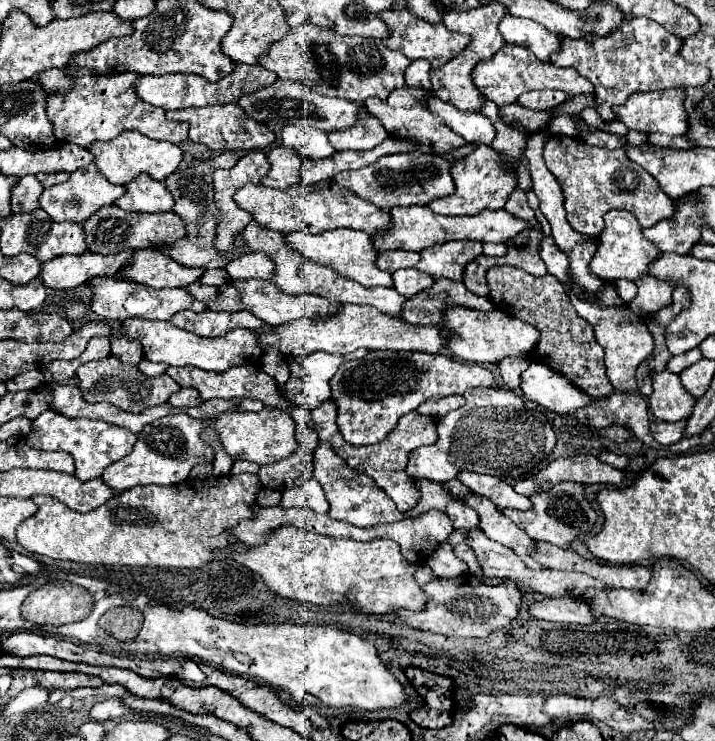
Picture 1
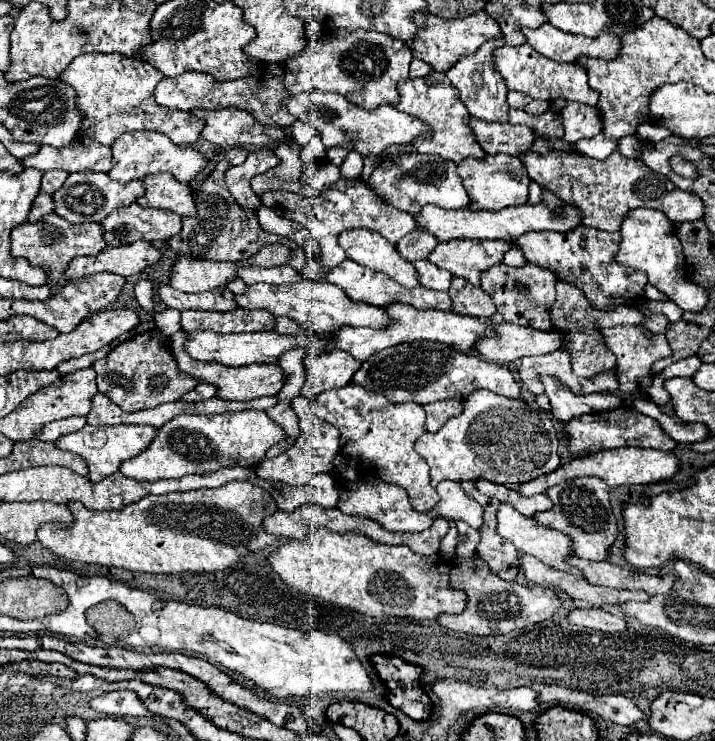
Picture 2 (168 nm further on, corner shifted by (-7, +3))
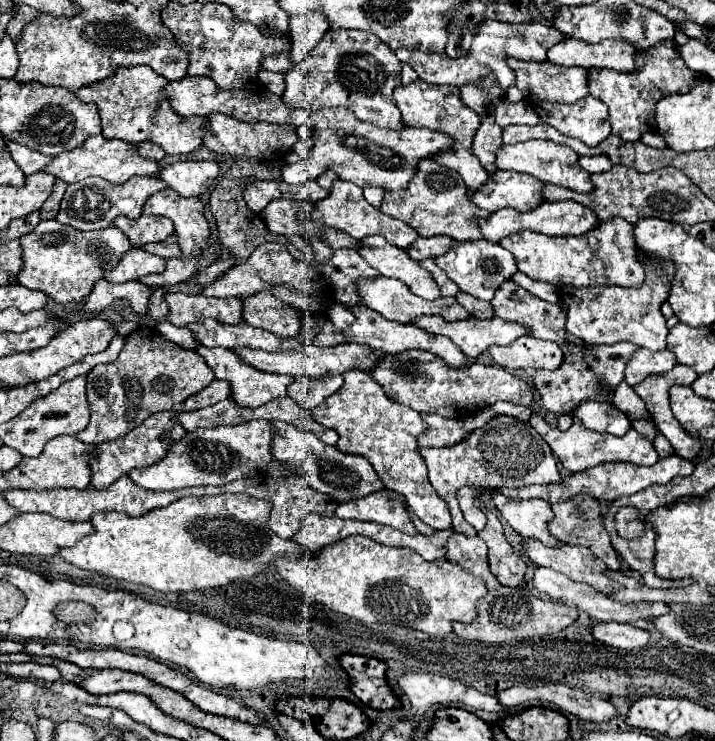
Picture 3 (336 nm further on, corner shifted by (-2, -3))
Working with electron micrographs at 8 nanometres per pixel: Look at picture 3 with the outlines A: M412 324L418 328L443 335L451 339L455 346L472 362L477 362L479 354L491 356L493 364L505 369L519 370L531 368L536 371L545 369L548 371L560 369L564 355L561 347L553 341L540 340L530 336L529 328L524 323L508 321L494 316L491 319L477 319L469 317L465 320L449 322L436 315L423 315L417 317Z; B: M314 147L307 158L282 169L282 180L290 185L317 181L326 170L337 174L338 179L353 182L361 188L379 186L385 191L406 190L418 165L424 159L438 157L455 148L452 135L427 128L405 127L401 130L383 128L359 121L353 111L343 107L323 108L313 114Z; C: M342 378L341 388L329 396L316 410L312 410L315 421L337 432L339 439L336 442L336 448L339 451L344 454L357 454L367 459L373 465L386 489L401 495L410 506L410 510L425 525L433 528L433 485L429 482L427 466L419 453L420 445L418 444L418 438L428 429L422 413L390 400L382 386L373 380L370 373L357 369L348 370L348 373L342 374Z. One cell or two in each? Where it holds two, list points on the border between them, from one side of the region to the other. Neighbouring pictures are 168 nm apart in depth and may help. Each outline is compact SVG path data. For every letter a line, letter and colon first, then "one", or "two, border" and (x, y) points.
A: two, border (529, 335), (521, 335), (506, 345), (493, 344), (487, 349), (487, 354)
B: one
C: one

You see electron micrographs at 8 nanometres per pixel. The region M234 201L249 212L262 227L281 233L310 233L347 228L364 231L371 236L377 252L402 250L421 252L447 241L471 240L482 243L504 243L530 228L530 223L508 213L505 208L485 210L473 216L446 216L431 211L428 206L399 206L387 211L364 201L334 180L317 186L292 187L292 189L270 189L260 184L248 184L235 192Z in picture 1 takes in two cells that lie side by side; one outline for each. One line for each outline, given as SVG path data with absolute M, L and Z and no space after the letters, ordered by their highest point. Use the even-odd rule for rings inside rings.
M334 180L317 186L292 187L292 189L270 189L260 184L248 184L235 192L234 201L241 209L249 212L262 227L281 233L310 233L318 235L323 231L347 228L364 231L369 236L389 231L392 227L390 211L364 201Z
M399 206L390 210L392 227L389 231L371 236L377 252L402 250L421 252L447 241L471 240L482 243L504 243L530 228L530 223L508 213L505 208L485 210L473 216L446 216L431 211L428 206Z

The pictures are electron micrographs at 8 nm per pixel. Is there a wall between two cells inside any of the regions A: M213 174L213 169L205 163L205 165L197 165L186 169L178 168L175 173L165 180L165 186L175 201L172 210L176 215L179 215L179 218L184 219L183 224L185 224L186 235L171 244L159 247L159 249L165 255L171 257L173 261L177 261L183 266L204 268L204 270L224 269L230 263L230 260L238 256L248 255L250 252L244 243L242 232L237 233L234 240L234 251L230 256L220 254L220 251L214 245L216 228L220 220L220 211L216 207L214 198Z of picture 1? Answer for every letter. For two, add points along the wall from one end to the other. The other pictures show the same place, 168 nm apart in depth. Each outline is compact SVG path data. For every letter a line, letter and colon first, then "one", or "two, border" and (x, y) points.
A: one

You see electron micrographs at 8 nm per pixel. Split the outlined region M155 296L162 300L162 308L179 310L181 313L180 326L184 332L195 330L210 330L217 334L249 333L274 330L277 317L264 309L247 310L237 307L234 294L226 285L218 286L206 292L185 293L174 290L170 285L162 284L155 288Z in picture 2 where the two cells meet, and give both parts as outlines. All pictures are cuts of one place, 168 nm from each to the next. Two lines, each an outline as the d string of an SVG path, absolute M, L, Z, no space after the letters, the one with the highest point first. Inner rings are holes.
M162 284L155 288L155 296L162 300L162 308L197 311L218 311L226 312L237 308L234 294L226 285L218 286L206 292L185 293L174 290L170 285Z
M237 307L226 312L183 310L180 326L184 332L210 330L217 334L249 333L274 330L277 317L264 309Z

